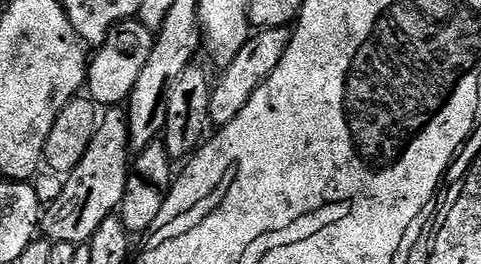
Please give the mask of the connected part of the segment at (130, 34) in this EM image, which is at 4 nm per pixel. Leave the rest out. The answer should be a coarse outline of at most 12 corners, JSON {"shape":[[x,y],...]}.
{"shape":[[116,24],[89,61],[88,99],[124,105],[155,33]]}

